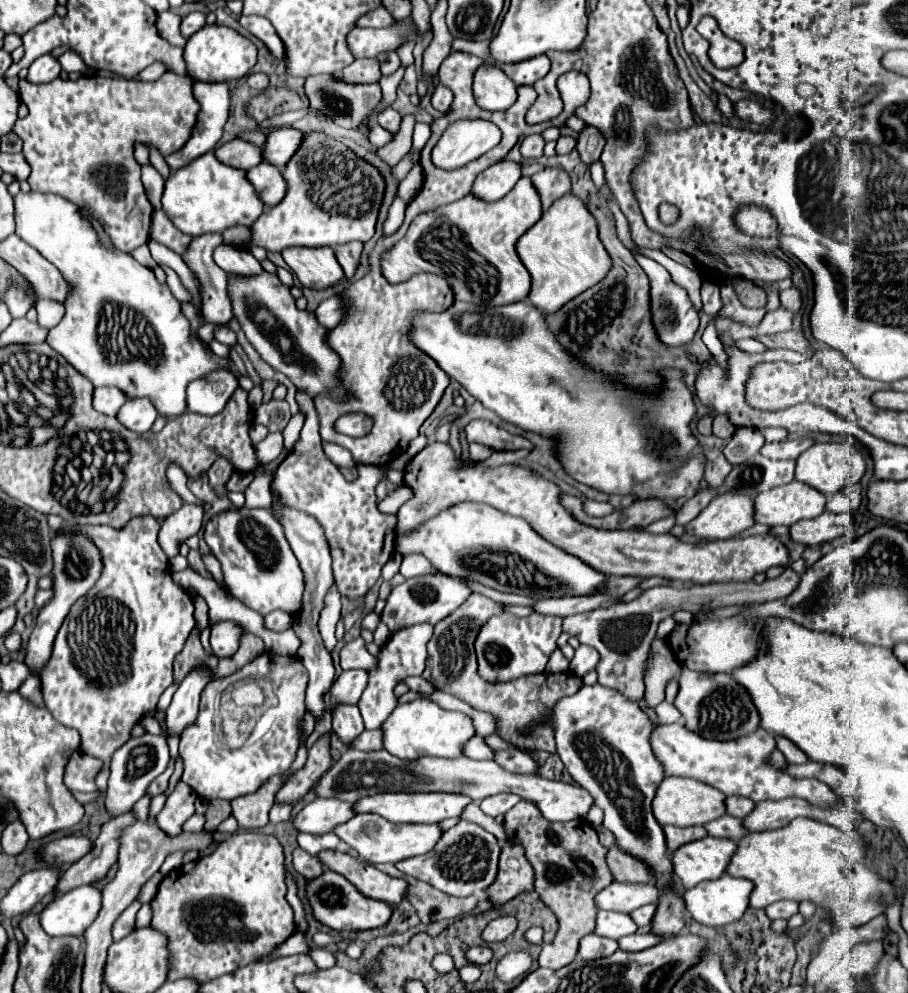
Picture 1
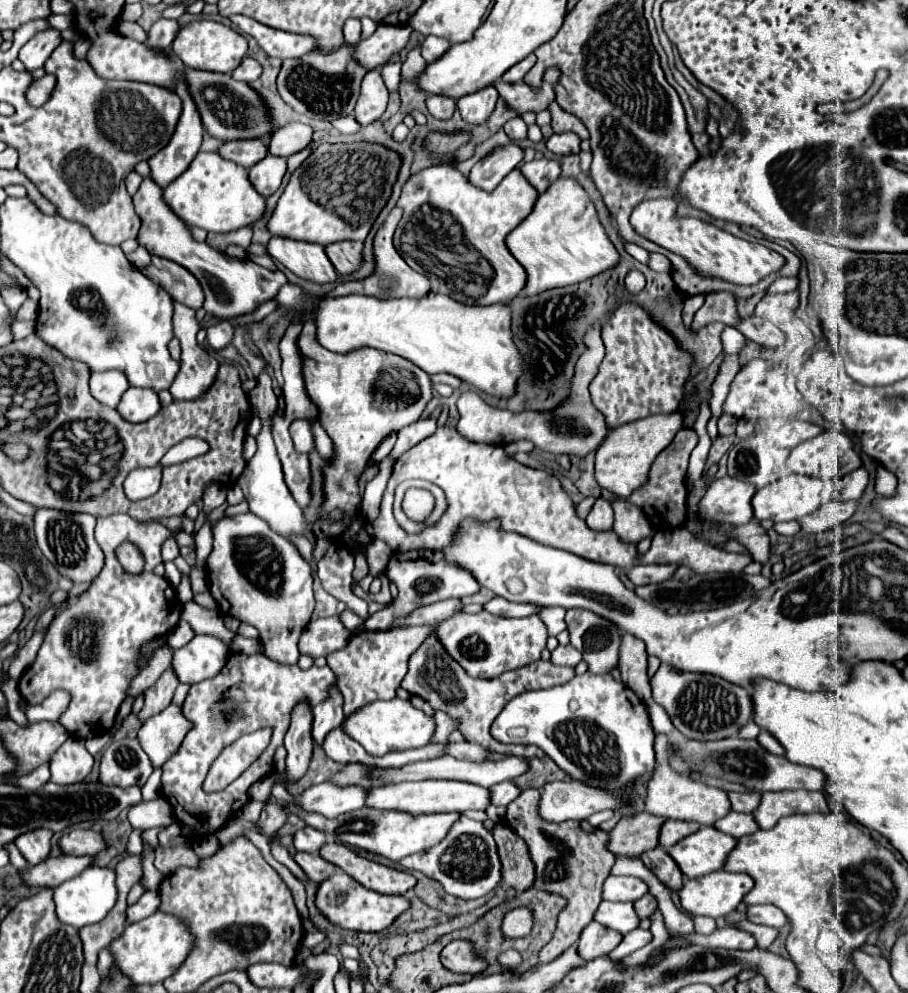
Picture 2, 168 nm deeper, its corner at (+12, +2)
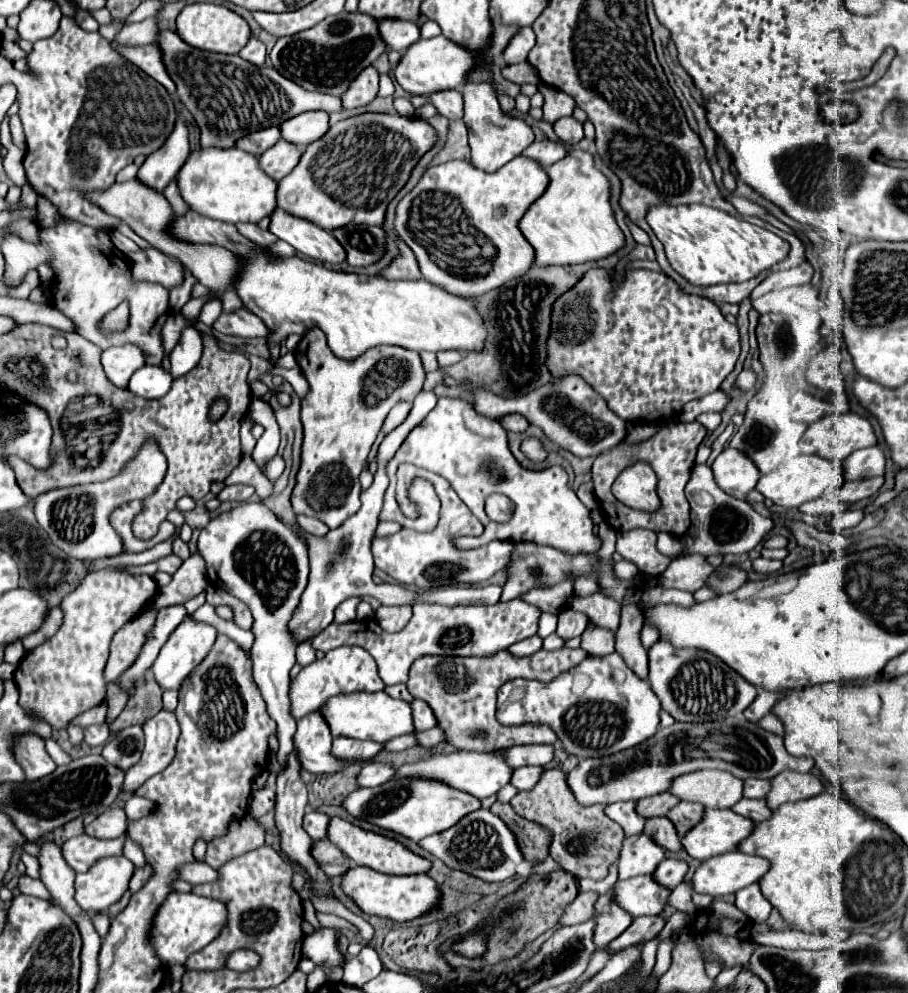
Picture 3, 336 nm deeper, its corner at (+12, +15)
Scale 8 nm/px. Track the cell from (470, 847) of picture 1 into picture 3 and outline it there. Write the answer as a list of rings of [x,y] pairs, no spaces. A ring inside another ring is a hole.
[[[484,808],[464,816],[456,826],[420,840],[420,846],[430,854],[438,856],[446,866],[468,872],[486,882],[500,882],[512,878],[516,874],[516,866],[524,860],[516,844],[514,832],[504,824],[504,820]]]

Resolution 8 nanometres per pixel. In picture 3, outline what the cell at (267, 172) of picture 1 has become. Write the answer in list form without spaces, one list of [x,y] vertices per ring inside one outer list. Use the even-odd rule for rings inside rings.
[[[280,140],[276,146],[272,146],[270,150],[266,150],[260,156],[260,166],[268,176],[272,176],[274,180],[280,182],[284,176],[288,176],[294,170],[300,156],[302,156],[300,146]]]

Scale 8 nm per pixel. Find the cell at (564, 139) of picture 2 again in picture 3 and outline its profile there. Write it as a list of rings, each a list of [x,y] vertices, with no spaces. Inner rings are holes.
[[[572,116],[568,118],[560,118],[554,122],[554,130],[558,134],[558,138],[566,144],[578,144],[582,138],[584,138],[584,132],[582,132],[582,124],[578,120],[574,120]]]

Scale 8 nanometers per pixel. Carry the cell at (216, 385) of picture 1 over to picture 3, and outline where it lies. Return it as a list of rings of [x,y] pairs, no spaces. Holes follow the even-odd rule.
[[[184,328],[180,342],[170,352],[170,372],[174,378],[184,376],[190,372],[202,356],[202,336],[194,328]]]

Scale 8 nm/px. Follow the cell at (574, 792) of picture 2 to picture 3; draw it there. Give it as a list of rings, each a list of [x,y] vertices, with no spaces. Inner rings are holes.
[[[742,714],[728,720],[716,720],[716,722],[702,722],[702,724],[684,724],[674,722],[668,728],[658,728],[654,736],[644,740],[644,744],[638,744],[636,748],[626,748],[624,752],[616,752],[610,756],[600,758],[584,758],[580,764],[568,774],[568,784],[580,804],[612,804],[620,800],[640,800],[648,798],[660,792],[668,792],[670,784],[676,776],[690,774],[704,768],[718,768],[734,774],[740,780],[746,778],[774,778],[782,770],[796,770],[796,772],[810,772],[814,766],[812,758],[796,758],[790,756],[784,748],[782,736],[776,736],[768,730],[764,730],[760,724],[748,722]]]

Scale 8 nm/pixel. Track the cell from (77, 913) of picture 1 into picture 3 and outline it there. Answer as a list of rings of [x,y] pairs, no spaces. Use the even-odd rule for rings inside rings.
[[[126,856],[98,860],[88,872],[76,876],[76,902],[86,912],[108,910],[128,890],[134,864]]]

